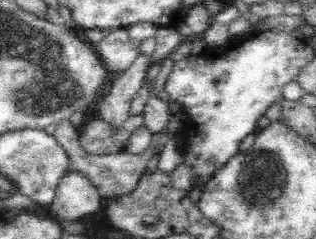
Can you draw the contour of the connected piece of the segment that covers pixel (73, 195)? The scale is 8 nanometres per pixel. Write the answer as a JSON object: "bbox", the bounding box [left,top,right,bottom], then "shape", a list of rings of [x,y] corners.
{"bbox":[49,169,102,220],"shape":[[[68,169],[59,178],[49,216],[56,220],[79,220],[102,208],[102,198],[93,183],[81,172]]]}

